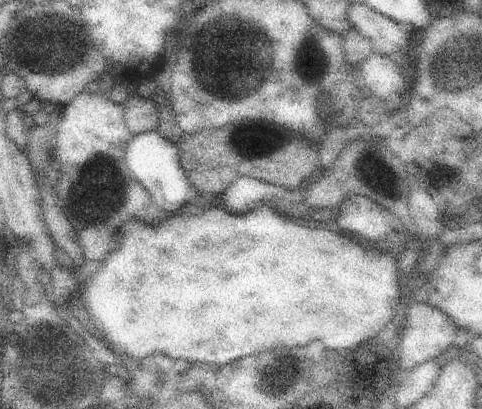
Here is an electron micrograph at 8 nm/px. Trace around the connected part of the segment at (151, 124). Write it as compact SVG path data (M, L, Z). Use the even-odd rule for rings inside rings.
M133 94L125 104L125 126L133 136L143 132L155 132L159 128L159 112L153 100Z

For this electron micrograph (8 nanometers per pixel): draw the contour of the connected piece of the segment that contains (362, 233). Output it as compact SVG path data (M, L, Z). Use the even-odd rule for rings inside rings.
M353 196L341 204L341 212L335 222L341 228L339 232L371 246L391 236L389 222L393 218L395 216L385 206L369 200L367 196Z

